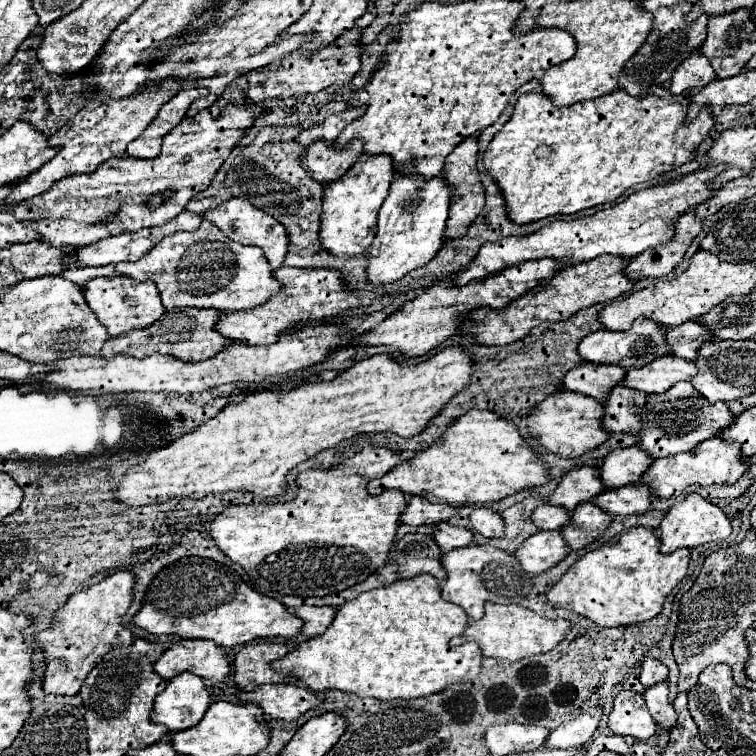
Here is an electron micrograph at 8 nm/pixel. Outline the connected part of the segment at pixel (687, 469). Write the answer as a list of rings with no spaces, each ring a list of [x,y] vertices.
[[[709,438],[703,444],[697,444],[689,452],[681,452],[677,456],[667,456],[661,460],[655,460],[649,470],[641,476],[641,484],[647,484],[651,488],[651,494],[659,498],[679,496],[689,484],[733,484],[737,478],[747,470],[747,460],[741,458],[741,452],[737,444],[725,444],[719,438]]]

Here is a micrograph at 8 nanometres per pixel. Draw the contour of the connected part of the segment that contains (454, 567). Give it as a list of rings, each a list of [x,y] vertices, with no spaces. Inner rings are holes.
[[[489,544],[455,548],[441,558],[441,564],[447,572],[441,596],[447,602],[461,606],[471,620],[479,620],[483,616],[483,604],[487,600],[497,604],[519,604],[533,586],[533,578],[527,572],[521,572],[515,556]]]

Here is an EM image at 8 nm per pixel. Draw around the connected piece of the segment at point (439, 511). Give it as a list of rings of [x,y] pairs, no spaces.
[[[411,496],[405,512],[401,514],[403,524],[421,526],[421,524],[439,524],[449,520],[455,514],[455,506],[451,504],[431,504],[423,496]]]

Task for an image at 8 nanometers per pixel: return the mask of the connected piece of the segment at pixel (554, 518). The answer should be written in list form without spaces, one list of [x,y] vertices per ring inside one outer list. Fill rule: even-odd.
[[[541,504],[533,510],[531,520],[539,530],[557,530],[569,522],[569,514],[563,506],[555,504]]]

